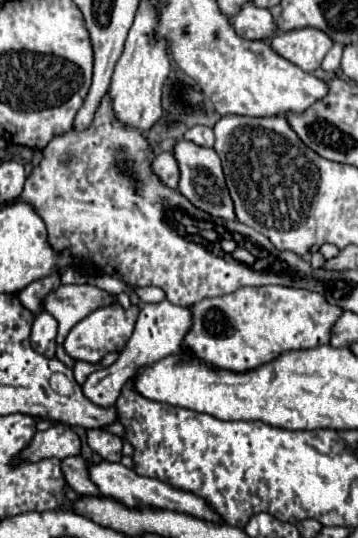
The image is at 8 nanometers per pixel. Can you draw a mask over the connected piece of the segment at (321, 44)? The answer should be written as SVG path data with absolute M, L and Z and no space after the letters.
M299 28L283 32L271 40L271 48L279 56L299 66L303 72L317 70L331 46L333 40L329 40L329 36L325 36L325 32L317 28Z

